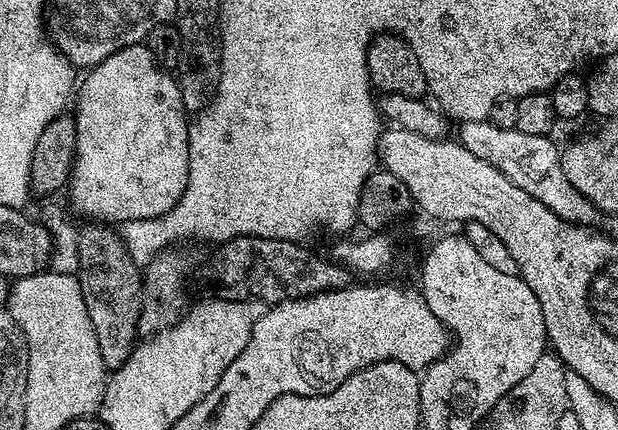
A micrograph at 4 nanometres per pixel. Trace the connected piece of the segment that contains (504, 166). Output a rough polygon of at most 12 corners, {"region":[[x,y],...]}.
{"region":[[463,120],[457,139],[570,224],[600,213],[550,136]]}

